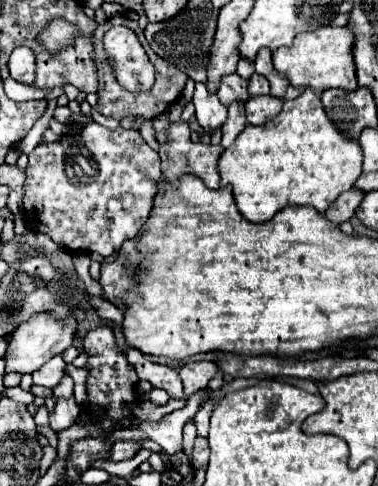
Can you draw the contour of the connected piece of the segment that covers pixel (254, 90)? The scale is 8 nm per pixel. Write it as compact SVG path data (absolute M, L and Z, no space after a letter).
M253 74L249 78L249 94L251 96L259 96L259 94L269 94L269 82L259 76L259 74Z

